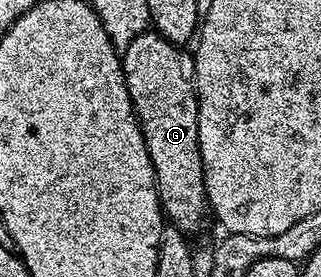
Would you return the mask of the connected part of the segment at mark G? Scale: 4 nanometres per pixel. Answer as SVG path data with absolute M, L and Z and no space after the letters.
M145 31L138 34L122 50L124 82L132 100L136 122L144 136L144 142L150 155L150 163L156 176L156 190L160 196L160 207L164 216L185 235L193 235L210 221L208 196L204 186L202 155L198 143L198 111L200 101L196 98L196 58L187 48L170 43L161 33Z

